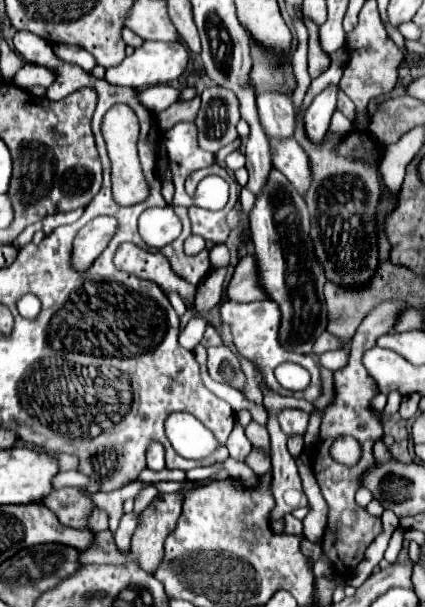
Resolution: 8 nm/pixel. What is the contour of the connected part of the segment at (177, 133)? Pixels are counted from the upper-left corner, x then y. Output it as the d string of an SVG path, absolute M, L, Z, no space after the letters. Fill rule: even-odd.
M179 122L163 136L167 146L167 156L171 164L175 196L173 206L185 206L189 202L189 194L185 192L185 180L191 172L199 168L207 168L215 162L215 156L201 150L197 142L197 126L193 122Z

